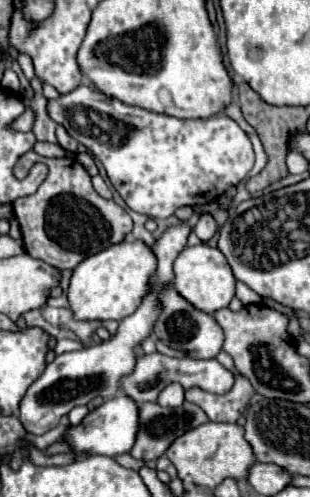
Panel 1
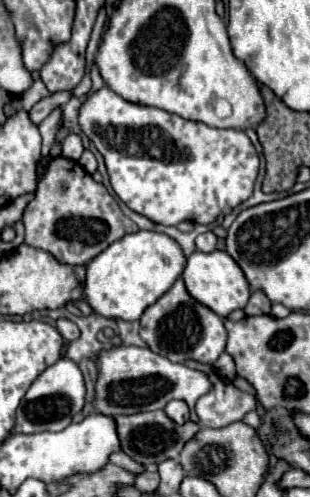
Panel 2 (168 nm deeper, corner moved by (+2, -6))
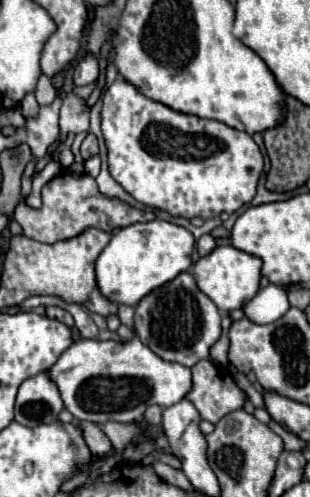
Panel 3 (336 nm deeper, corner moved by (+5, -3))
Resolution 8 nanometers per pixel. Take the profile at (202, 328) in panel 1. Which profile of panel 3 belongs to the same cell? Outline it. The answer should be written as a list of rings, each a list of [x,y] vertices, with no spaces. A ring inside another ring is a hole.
[[[185,271],[185,273],[177,275],[173,281],[151,291],[145,299],[141,299],[141,303],[135,307],[135,333],[161,359],[181,363],[185,367],[193,367],[197,361],[209,357],[211,347],[221,337],[221,315],[219,315],[219,309],[215,307],[215,303],[199,291],[193,275],[189,271]]]

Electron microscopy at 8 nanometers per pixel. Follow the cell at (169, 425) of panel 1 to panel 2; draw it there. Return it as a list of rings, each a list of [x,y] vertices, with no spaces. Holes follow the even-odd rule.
[[[162,410],[140,412],[140,414],[132,414],[132,416],[116,416],[114,420],[116,420],[118,438],[120,438],[120,450],[144,466],[158,464],[168,458],[178,458],[184,444],[200,430],[200,426],[194,424],[192,420],[186,422],[184,426],[176,426]]]

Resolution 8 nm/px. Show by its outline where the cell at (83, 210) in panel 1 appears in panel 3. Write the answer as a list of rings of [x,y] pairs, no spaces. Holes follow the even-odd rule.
[[[61,171],[61,175],[53,177],[43,187],[43,207],[31,209],[31,207],[25,207],[23,201],[19,201],[19,205],[15,207],[13,219],[21,225],[25,237],[41,241],[41,243],[57,243],[57,241],[73,239],[73,237],[81,235],[83,231],[87,231],[89,227],[113,233],[115,229],[123,229],[123,227],[129,227],[133,223],[153,221],[155,213],[151,209],[139,211],[139,209],[129,207],[123,201],[99,195],[95,179],[87,173],[73,175],[69,171]]]

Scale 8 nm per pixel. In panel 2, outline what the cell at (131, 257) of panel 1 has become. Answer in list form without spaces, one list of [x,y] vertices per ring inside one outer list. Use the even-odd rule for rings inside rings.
[[[138,230],[116,240],[90,264],[84,280],[84,296],[96,314],[114,320],[140,320],[140,314],[154,304],[186,268],[186,256],[180,244],[154,230]]]

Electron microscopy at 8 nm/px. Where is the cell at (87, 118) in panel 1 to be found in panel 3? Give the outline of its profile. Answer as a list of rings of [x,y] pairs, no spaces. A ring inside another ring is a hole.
[[[121,77],[115,79],[103,95],[101,131],[107,145],[111,177],[145,207],[167,211],[173,217],[213,219],[221,213],[235,213],[255,197],[257,181],[263,171],[263,155],[251,135],[219,121],[177,113],[163,103],[147,99]]]

